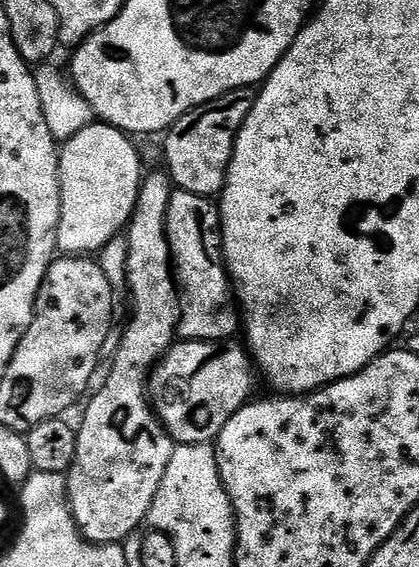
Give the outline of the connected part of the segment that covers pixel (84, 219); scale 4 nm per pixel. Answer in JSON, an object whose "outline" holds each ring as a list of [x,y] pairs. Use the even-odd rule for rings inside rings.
{"outline":[[[94,122],[87,130],[79,130],[75,138],[64,141],[61,157],[61,213],[57,227],[57,247],[71,256],[97,254],[112,239],[122,235],[123,229],[133,217],[137,195],[141,193],[141,156],[126,133],[104,122]]]}

